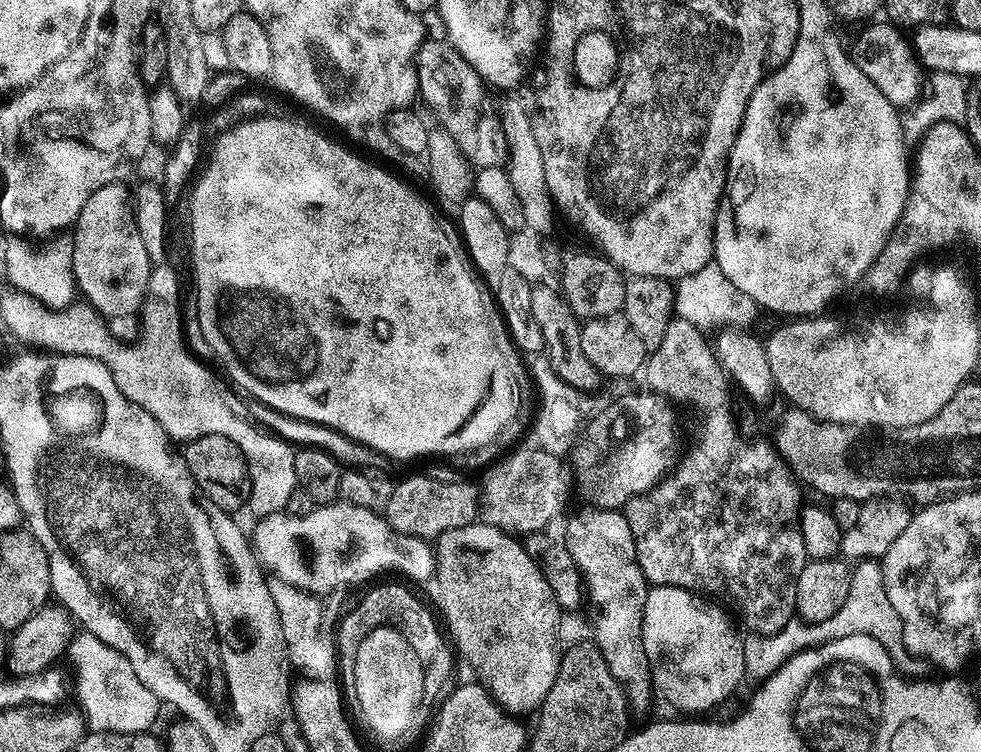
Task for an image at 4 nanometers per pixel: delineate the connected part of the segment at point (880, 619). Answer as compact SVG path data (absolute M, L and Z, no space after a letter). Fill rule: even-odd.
M864 558L857 564L860 565L852 568L852 581L850 590L846 594L846 602L842 602L842 610L838 610L834 618L815 622L805 622L794 618L772 636L744 640L745 677L751 678L755 674L756 655L765 656L768 660L776 660L775 662L783 662L791 656L805 652L807 648L818 648L821 644L829 644L831 640L837 640L850 634L866 634L877 640L888 651L888 657L891 658L893 665L905 677L920 678L925 675L925 665L906 650L902 638L902 622L898 618L898 613L894 611L894 606L890 606L890 598L886 598L886 586L882 582L882 570L879 563L875 559Z

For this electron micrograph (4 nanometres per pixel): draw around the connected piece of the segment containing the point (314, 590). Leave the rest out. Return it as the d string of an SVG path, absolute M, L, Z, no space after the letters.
M346 502L319 505L310 514L290 516L276 513L261 517L251 533L250 542L257 561L277 579L315 596L329 593L335 586L352 586L376 574L394 570L416 582L428 581L435 575L436 557L431 543L417 536L398 534L379 513Z

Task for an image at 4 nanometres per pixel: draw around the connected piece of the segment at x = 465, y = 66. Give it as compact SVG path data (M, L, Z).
M425 39L416 56L416 73L419 76L421 101L432 107L437 116L439 127L445 130L458 143L464 157L475 169L499 168L505 165L508 156L508 143L505 131L501 124L498 104L488 97L489 85L484 79L462 58L462 54L447 39Z

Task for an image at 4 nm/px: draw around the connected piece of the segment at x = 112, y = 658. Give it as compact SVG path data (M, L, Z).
M79 631L72 637L66 653L76 674L76 692L87 727L94 732L147 732L160 710L156 695L138 682L133 666L125 655L106 645L92 632Z

